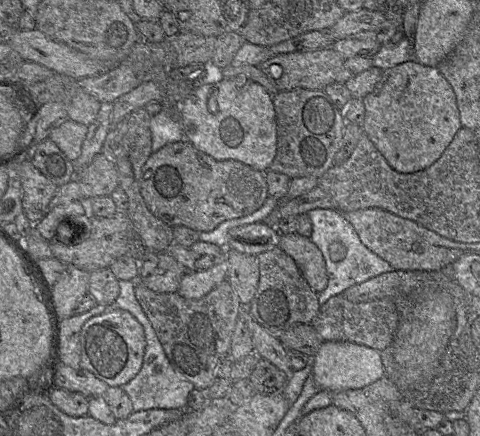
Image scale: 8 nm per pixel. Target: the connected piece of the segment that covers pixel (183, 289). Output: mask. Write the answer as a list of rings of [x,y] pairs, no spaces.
[[[227,260],[205,270],[185,272],[177,293],[185,299],[200,299],[227,279]]]

